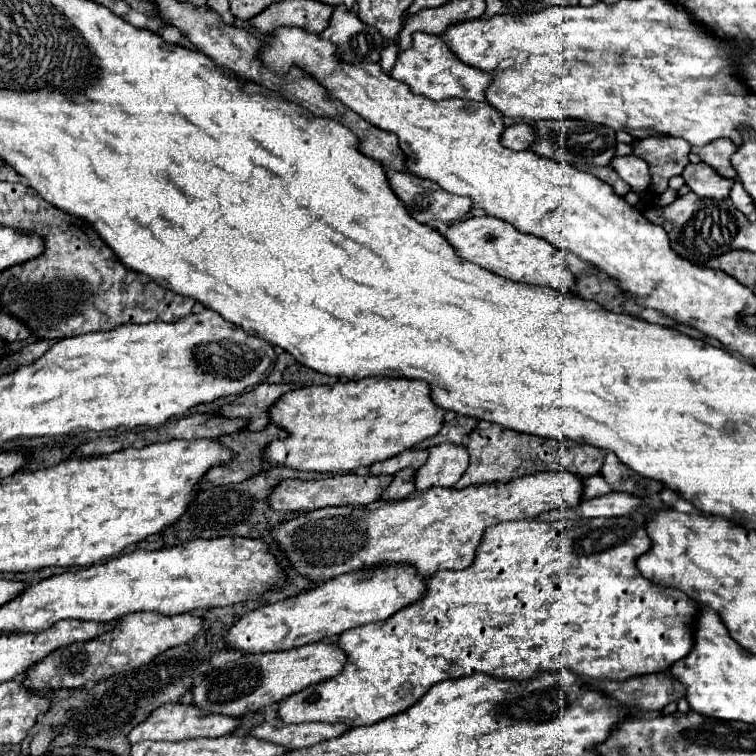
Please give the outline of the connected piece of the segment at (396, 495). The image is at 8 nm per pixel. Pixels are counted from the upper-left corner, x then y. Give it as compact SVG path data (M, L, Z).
M404 468L398 474L394 474L394 480L390 484L390 500L400 500L408 494L412 494L414 488L414 470Z

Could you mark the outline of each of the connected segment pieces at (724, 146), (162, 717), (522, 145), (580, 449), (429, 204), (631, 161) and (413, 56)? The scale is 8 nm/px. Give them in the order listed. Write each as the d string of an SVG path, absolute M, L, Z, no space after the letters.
M718 138L702 148L692 148L692 152L698 154L704 164L712 166L720 176L736 178L736 170L730 164L730 156L736 152L736 146L730 140Z
M170 704L170 706L160 706L150 714L150 718L142 724L138 724L130 734L130 742L136 744L140 740L170 740L170 742L180 742L188 738L218 738L232 734L240 726L240 718L234 716L224 716L224 714L210 714L200 710L198 706L186 706L186 704Z
M526 122L514 124L506 128L502 134L502 144L506 144L512 150L528 150L534 142L536 142L536 132Z
M492 424L490 428L476 428L470 434L466 448L470 452L470 466L464 472L464 476L458 480L456 488L466 488L470 484L486 484L486 482L510 482L518 476L550 472L550 470L568 470L580 478L588 478L600 474L604 462L604 450L598 450L590 444L538 438L508 430L500 424Z
M410 172L392 174L388 178L388 184L404 204L408 214L420 224L428 224L434 220L450 224L462 220L472 208L468 198L454 196L442 190L438 184L422 180Z
M634 154L614 156L610 164L620 174L620 178L632 186L634 192L644 192L648 188L652 176L650 176L648 164L642 158L634 156Z
M416 32L412 42L412 48L402 50L388 72L394 80L404 82L410 86L414 94L426 96L430 100L446 100L446 98L462 98L462 100L482 100L482 90L486 90L490 82L490 74L482 70L474 70L472 66L466 66L464 62L458 62L454 54L450 54L450 48L444 46L442 38L436 34Z

